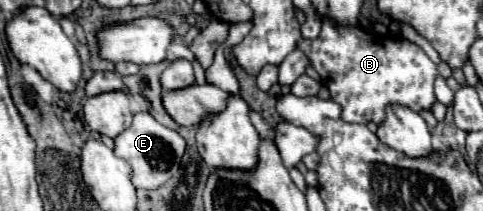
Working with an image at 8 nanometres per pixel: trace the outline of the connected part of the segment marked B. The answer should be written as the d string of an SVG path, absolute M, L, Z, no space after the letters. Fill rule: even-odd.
M332 21L322 23L322 33L316 39L298 41L298 49L310 57L310 65L322 77L322 83L342 107L346 123L376 123L386 119L386 105L404 105L416 113L430 111L434 97L436 65L430 57L404 37L376 35L362 27L338 27Z

